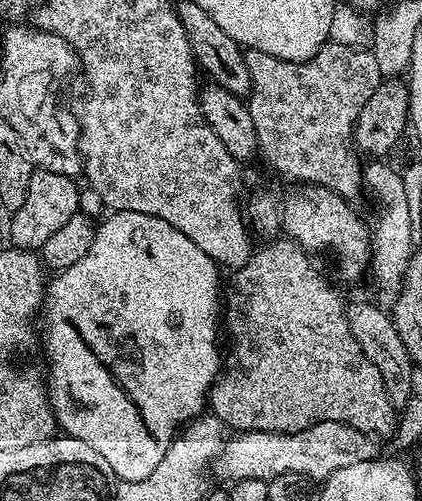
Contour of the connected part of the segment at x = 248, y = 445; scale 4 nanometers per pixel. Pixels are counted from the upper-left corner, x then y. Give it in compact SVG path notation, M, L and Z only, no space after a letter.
M335 421L316 423L299 433L242 431L223 444L212 462L212 469L226 483L244 479L260 479L268 483L285 473L303 473L311 481L321 483L340 471L340 467L352 467L352 463L375 460L380 453L377 444L379 442L373 436Z

